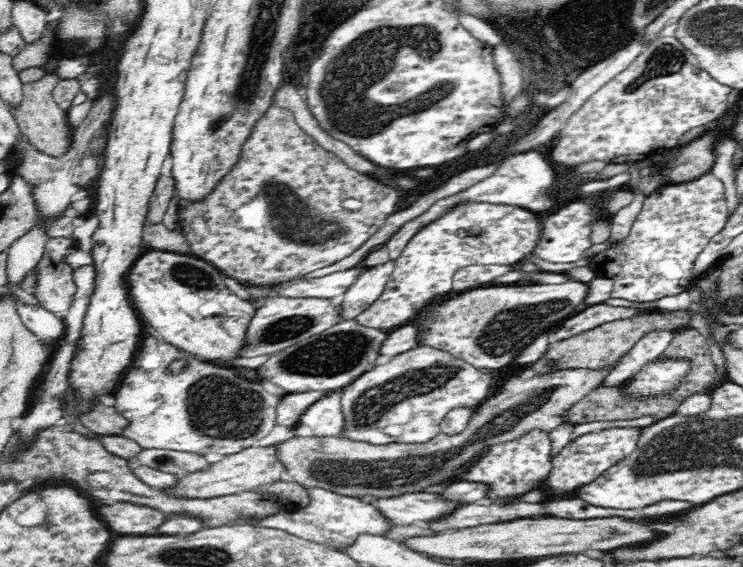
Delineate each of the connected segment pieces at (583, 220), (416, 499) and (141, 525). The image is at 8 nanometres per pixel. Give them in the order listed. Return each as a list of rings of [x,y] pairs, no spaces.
[[[592,200],[570,202],[568,206],[560,207],[542,222],[541,240],[534,252],[538,256],[550,260],[552,264],[572,264],[572,262],[582,260],[584,251],[592,246],[590,241],[592,220],[596,220],[596,208],[594,208]]]
[[[414,492],[370,501],[394,526],[426,525],[454,512],[462,503],[442,499],[438,493]]]
[[[130,502],[98,506],[97,514],[115,535],[152,535],[167,518],[156,509]]]

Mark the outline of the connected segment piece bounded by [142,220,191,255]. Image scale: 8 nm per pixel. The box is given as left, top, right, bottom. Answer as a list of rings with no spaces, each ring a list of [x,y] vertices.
[[[146,220],[144,228],[142,228],[142,240],[151,242],[153,250],[191,254],[190,247],[186,243],[186,237],[178,230],[171,231],[166,228],[161,222],[160,224],[151,224]]]

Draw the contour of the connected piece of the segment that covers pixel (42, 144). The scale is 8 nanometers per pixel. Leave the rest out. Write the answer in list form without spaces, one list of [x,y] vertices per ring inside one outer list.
[[[45,73],[38,82],[26,82],[23,86],[22,102],[18,106],[10,106],[14,118],[17,120],[21,134],[28,139],[34,147],[48,156],[60,158],[69,151],[74,139],[74,130],[70,129],[66,112],[54,100],[53,91],[61,78],[57,73]]]

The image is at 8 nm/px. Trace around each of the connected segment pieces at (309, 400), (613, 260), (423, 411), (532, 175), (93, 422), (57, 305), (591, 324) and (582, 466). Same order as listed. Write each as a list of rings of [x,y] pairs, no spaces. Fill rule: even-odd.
[[[317,390],[301,393],[286,393],[284,400],[280,400],[276,408],[276,423],[287,427],[295,426],[306,408],[312,406],[316,400],[324,398],[328,391]]]
[[[711,172],[690,182],[667,184],[646,197],[626,241],[591,256],[589,266],[594,276],[613,280],[612,297],[627,301],[653,302],[691,291],[697,256],[727,220],[725,186]]]
[[[419,346],[413,350],[408,350],[407,352],[402,352],[402,354],[394,356],[390,362],[375,366],[372,368],[372,370],[364,372],[362,376],[358,376],[358,378],[356,378],[352,384],[348,384],[348,386],[344,386],[344,388],[338,390],[340,402],[342,405],[342,413],[344,413],[346,422],[344,433],[341,436],[348,437],[349,439],[355,441],[362,441],[375,445],[390,443],[422,444],[428,442],[428,440],[432,440],[432,438],[438,436],[441,433],[439,427],[440,424],[443,423],[444,418],[448,412],[450,412],[453,408],[460,407],[473,409],[477,408],[487,398],[488,390],[490,390],[491,384],[493,384],[492,376],[482,373],[480,369],[471,366],[471,364],[468,364],[468,362],[455,358],[448,352],[438,350],[430,346]]]
[[[524,152],[524,154],[516,154],[516,156],[510,156],[508,160],[504,160],[504,164],[496,170],[494,176],[462,190],[457,194],[442,198],[438,200],[434,206],[430,206],[430,210],[425,211],[420,216],[405,223],[395,234],[393,234],[385,246],[388,247],[389,257],[393,261],[399,258],[404,250],[406,244],[408,244],[410,238],[422,230],[424,226],[428,226],[430,222],[438,220],[440,216],[448,214],[454,206],[458,206],[460,202],[484,202],[490,204],[510,204],[512,206],[518,206],[532,211],[533,213],[548,212],[556,206],[556,174],[546,161],[546,158],[540,152]]]
[[[99,401],[94,404],[90,412],[78,414],[77,417],[84,427],[92,430],[98,436],[122,436],[122,432],[129,426],[129,421],[114,407],[108,407]]]
[[[73,236],[52,237],[45,244],[45,252],[37,264],[36,288],[32,294],[38,299],[39,305],[49,312],[56,313],[69,310],[72,300],[77,292],[74,282],[74,269],[66,263],[64,256],[72,252],[72,248],[77,246],[76,238]]]
[[[596,304],[584,308],[576,316],[569,317],[568,320],[557,326],[551,334],[551,342],[558,340],[566,340],[570,336],[576,336],[582,332],[593,330],[594,328],[603,326],[604,324],[616,321],[618,318],[632,318],[632,316],[642,316],[642,314],[650,314],[649,310],[638,310],[632,308],[614,308],[608,304]]]
[[[608,428],[600,432],[590,432],[568,442],[558,456],[551,458],[552,470],[542,480],[541,487],[544,489],[546,498],[554,500],[574,497],[579,488],[591,483],[608,468],[630,456],[638,446],[640,431],[640,428]]]

